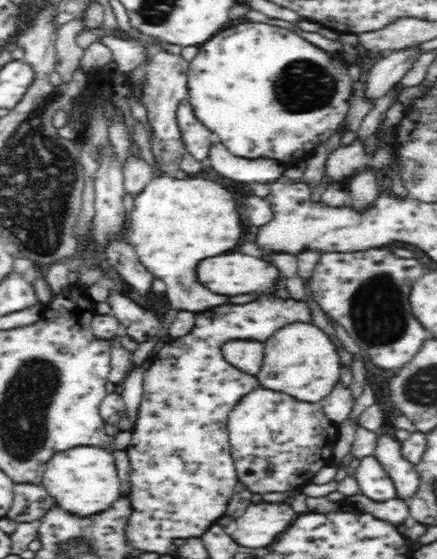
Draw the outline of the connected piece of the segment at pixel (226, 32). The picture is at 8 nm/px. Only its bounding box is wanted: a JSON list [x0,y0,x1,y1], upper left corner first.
[189,21,354,163]

